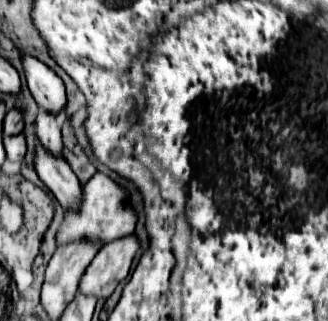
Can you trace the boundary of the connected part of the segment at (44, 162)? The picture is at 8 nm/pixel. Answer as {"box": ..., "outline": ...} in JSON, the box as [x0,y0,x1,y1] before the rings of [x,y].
{"box":[34,139,82,209],"outline":[[[36,139],[34,167],[36,167],[36,173],[42,179],[42,183],[54,193],[54,197],[60,201],[60,205],[64,209],[74,207],[80,201],[82,187],[80,187],[78,177],[66,163],[66,159],[50,155],[50,151],[46,151],[42,147],[42,143],[38,143],[38,139]]]}

